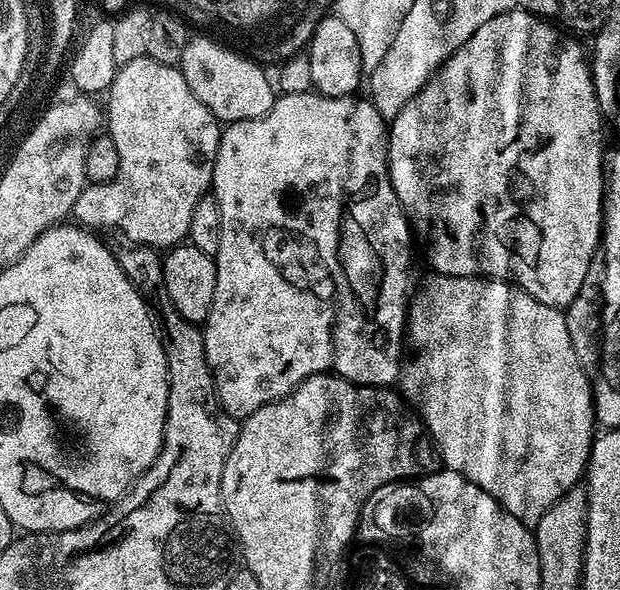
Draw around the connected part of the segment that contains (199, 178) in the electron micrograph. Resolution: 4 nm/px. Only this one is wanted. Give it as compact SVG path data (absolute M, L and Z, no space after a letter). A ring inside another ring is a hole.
M147 55L135 58L135 62L127 62L118 67L115 78L109 87L107 99L109 99L109 108L107 104L107 134L115 142L115 150L119 150L119 170L115 174L115 178L111 178L111 182L106 184L89 184L81 191L79 198L75 198L75 206L71 213L72 219L80 227L90 230L114 228L115 231L122 232L126 236L126 241L129 244L142 244L148 248L168 250L173 245L182 243L188 237L189 227L191 226L191 214L195 214L195 206L199 206L201 199L212 189L215 154L219 150L222 125L211 114L211 110L207 110L207 106L203 106L203 102L199 102L199 98L195 98L195 94L191 94L191 86L187 86L187 78L183 78L180 67L164 64L163 62L155 62L155 58Z

